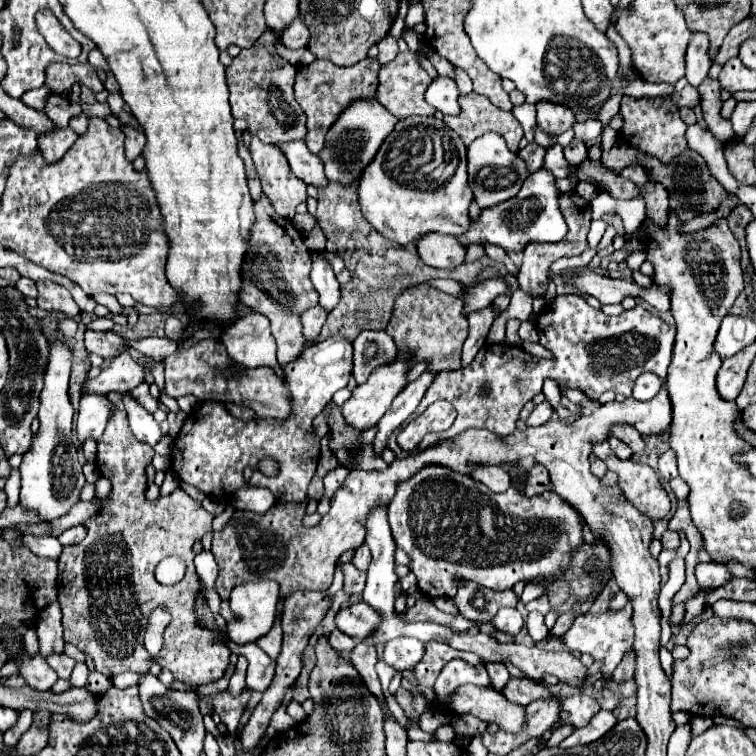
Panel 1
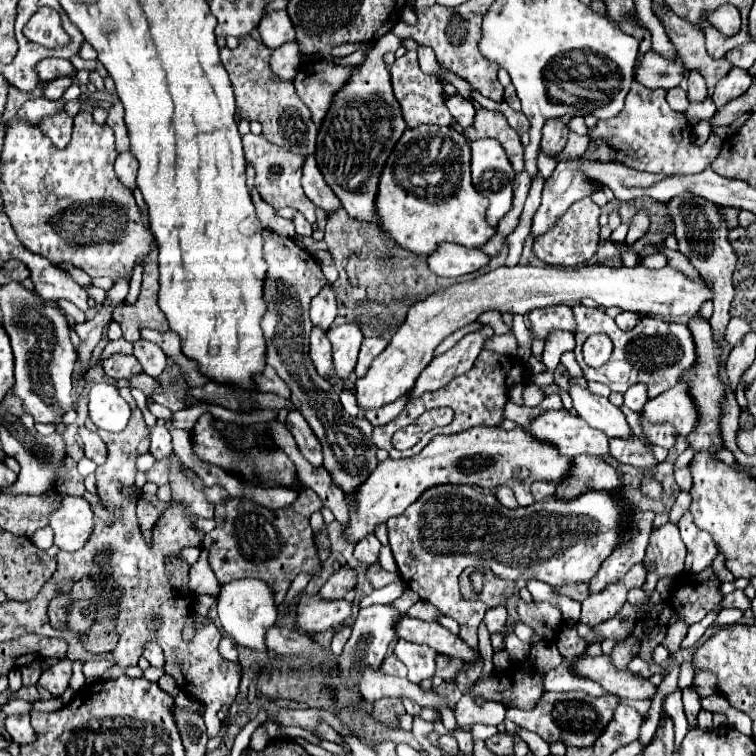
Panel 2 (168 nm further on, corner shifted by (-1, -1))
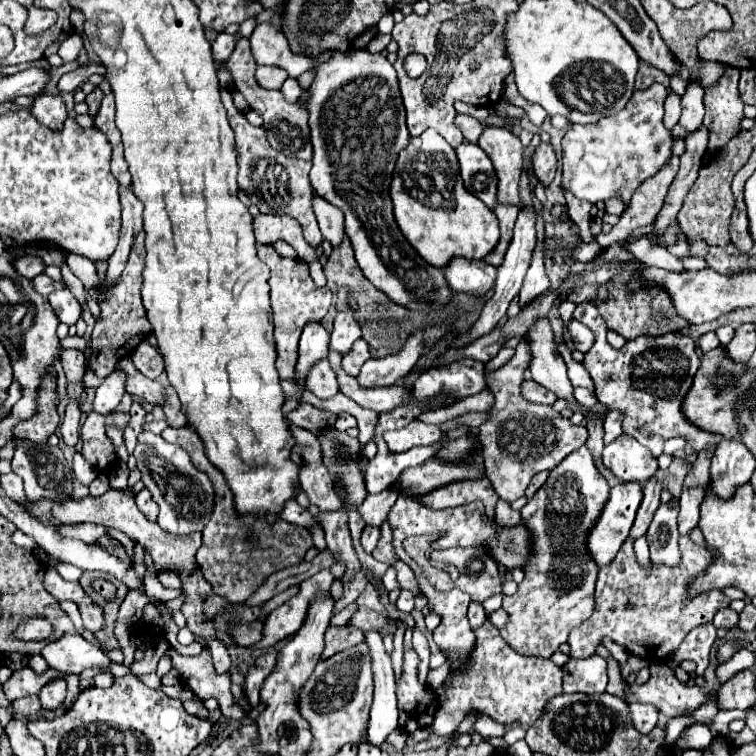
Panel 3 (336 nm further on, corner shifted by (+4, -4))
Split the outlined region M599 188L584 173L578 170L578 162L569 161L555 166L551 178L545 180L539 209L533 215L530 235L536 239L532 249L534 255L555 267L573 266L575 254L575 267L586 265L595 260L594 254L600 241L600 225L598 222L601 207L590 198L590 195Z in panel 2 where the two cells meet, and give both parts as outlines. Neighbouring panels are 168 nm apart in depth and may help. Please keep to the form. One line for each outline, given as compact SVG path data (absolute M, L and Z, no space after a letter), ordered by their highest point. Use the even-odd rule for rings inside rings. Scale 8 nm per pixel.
M578 162L557 164L551 178L545 180L539 209L533 215L530 235L537 239L556 229L557 222L573 202L590 196L598 188L599 184L578 170Z
M590 196L576 200L571 204L569 210L561 216L556 229L536 239L532 246L534 255L545 260L547 265L555 264L555 267L567 266L566 268L569 268L569 266L573 266L573 258L569 254L575 254L575 267L593 262L600 241L600 225L598 222L600 214L602 214L601 207L595 204Z

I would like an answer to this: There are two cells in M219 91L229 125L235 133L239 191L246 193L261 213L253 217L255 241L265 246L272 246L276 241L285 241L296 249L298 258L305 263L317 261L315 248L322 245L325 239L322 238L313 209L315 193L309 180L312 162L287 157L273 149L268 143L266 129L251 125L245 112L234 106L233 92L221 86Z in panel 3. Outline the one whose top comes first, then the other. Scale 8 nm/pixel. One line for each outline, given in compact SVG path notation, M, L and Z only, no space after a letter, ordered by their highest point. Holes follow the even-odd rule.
M219 86L220 97L226 108L227 119L235 133L237 152L237 185L239 191L248 195L252 204L258 207L263 215L290 216L300 223L304 240L313 248L322 245L325 239L319 229L318 220L313 209L312 185L309 170L312 162L287 157L273 149L267 140L267 131L263 126L255 127L248 122L246 114L239 111L233 102L233 92Z
M256 215L253 230L258 244L272 246L276 241L285 241L296 249L298 258L305 263L318 260L315 248L304 240L300 223L290 216Z

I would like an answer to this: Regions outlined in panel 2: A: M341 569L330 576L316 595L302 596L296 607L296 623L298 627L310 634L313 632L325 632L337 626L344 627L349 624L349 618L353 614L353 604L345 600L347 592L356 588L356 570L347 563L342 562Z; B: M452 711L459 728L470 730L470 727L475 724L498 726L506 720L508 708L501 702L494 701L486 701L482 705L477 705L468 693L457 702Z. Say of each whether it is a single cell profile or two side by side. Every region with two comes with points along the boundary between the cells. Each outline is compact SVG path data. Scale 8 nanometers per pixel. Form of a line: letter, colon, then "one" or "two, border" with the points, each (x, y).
A: two, border (316, 594), (318, 597), (326, 600), (343, 599)
B: one

